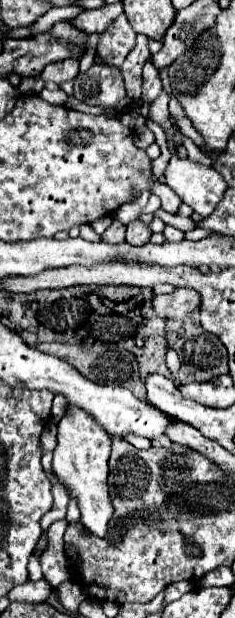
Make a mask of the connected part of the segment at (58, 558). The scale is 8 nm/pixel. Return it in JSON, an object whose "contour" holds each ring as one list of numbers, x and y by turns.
{"contour":[[56,520,46,536,48,536,48,548,42,552,40,564,42,564,42,572,44,578,50,580,52,586,60,586,62,582,66,582,70,578,68,574,68,560,64,554,64,532,66,532,68,522,66,520]]}

